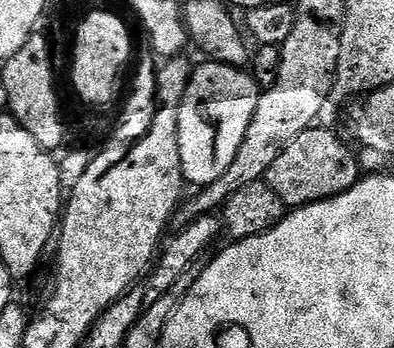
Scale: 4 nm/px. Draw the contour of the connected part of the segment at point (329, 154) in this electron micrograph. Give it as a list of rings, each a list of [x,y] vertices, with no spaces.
[[[313,127],[302,131],[278,159],[266,171],[264,180],[267,181],[270,191],[282,199],[285,207],[299,207],[325,201],[331,197],[342,195],[342,191],[350,191],[362,176],[362,170],[357,154],[336,133],[328,129]]]

